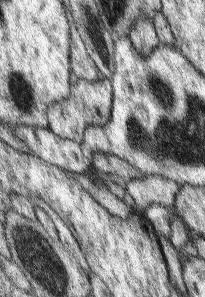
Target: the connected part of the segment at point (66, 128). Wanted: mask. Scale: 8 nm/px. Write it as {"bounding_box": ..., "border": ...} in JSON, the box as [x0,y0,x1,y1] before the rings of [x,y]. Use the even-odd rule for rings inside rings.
{"bounding_box":[49,76,115,145],"border":[[[105,76],[99,82],[89,82],[89,80],[76,78],[73,83],[72,97],[54,104],[49,111],[51,129],[55,134],[79,145],[85,140],[85,130],[89,126],[105,127],[111,122],[113,110],[115,110],[113,106],[115,106],[115,88],[112,80]]]}

